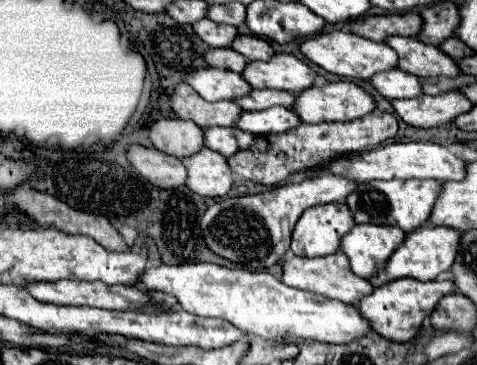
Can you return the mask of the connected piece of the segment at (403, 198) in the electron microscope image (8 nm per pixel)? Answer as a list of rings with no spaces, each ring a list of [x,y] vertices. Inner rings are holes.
[[[371,180],[361,182],[357,190],[349,194],[349,198],[345,198],[345,204],[349,206],[357,224],[387,224],[397,226],[403,232],[411,232],[429,220],[439,190],[439,180]]]

